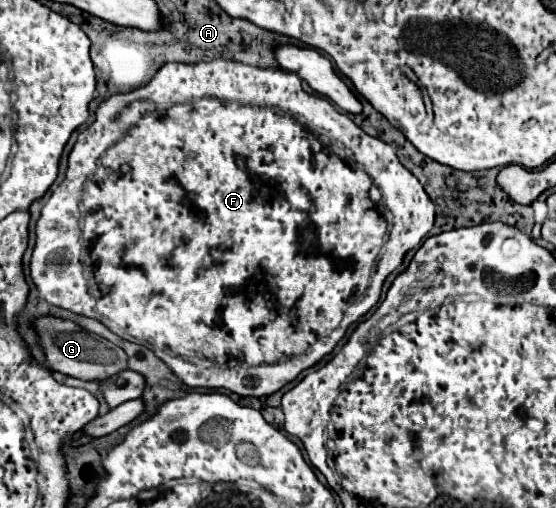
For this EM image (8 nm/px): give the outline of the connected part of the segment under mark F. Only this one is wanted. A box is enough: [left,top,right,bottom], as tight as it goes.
[30,59,434,397]

